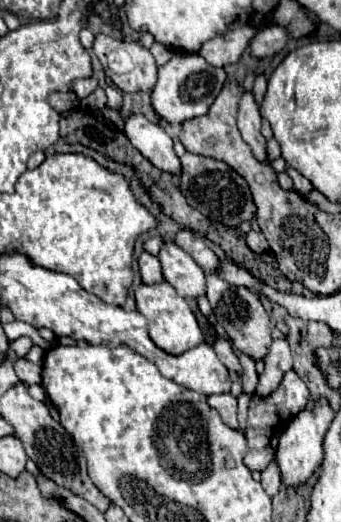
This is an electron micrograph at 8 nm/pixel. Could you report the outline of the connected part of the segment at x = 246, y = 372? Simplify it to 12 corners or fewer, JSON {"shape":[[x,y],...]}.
{"shape":[[247,354],[239,356],[243,366],[243,392],[253,394],[257,386],[255,360]]}

